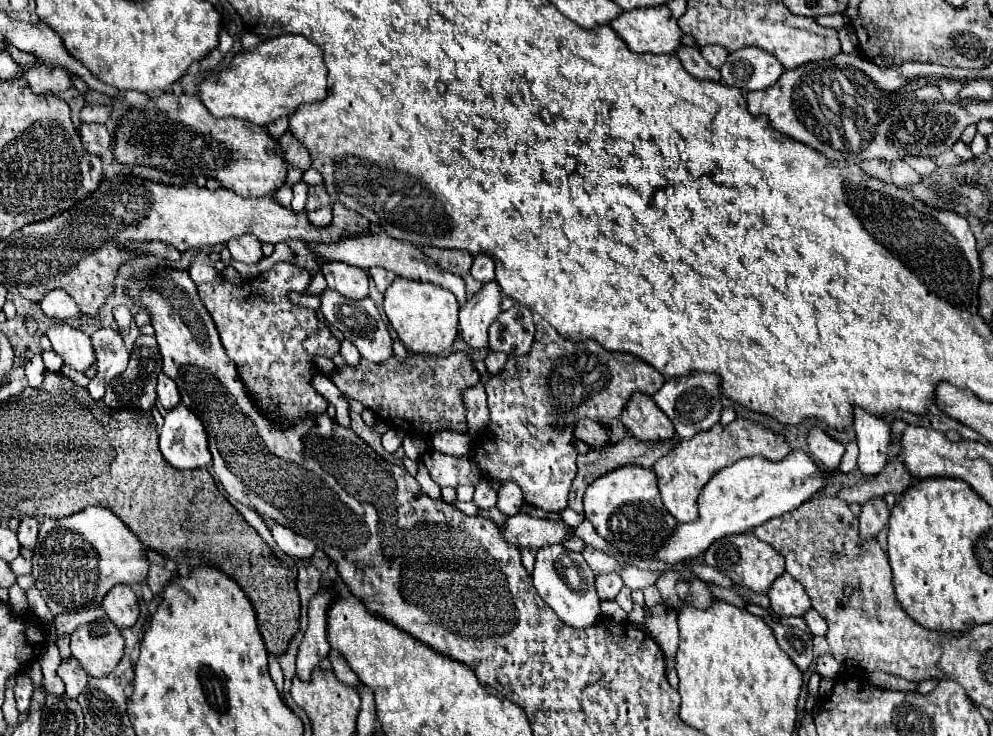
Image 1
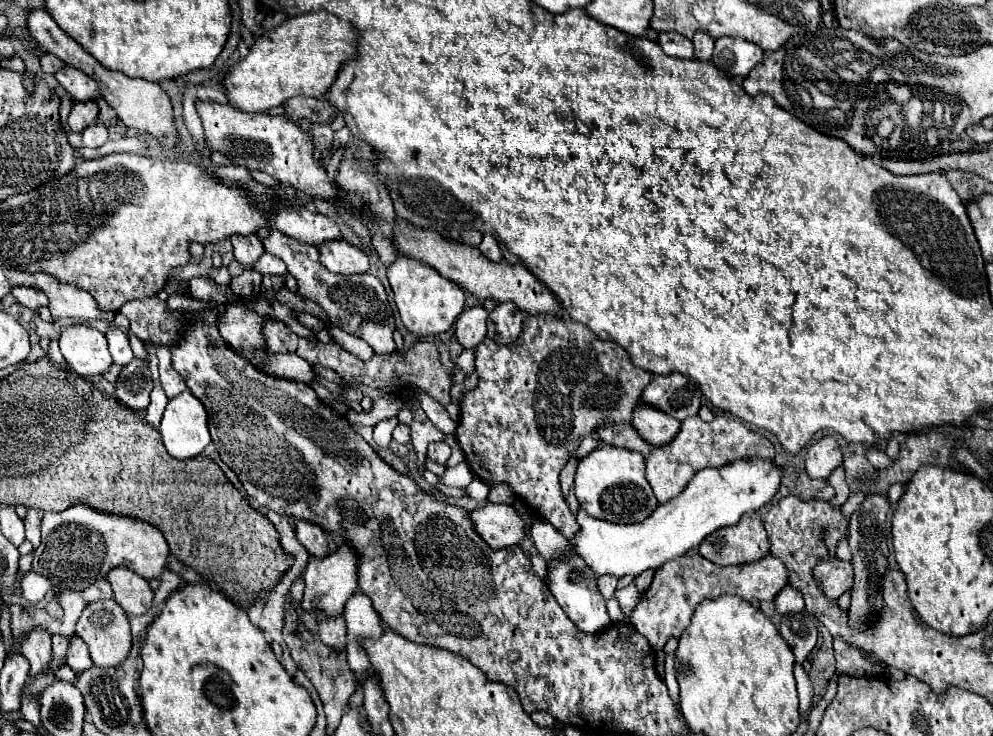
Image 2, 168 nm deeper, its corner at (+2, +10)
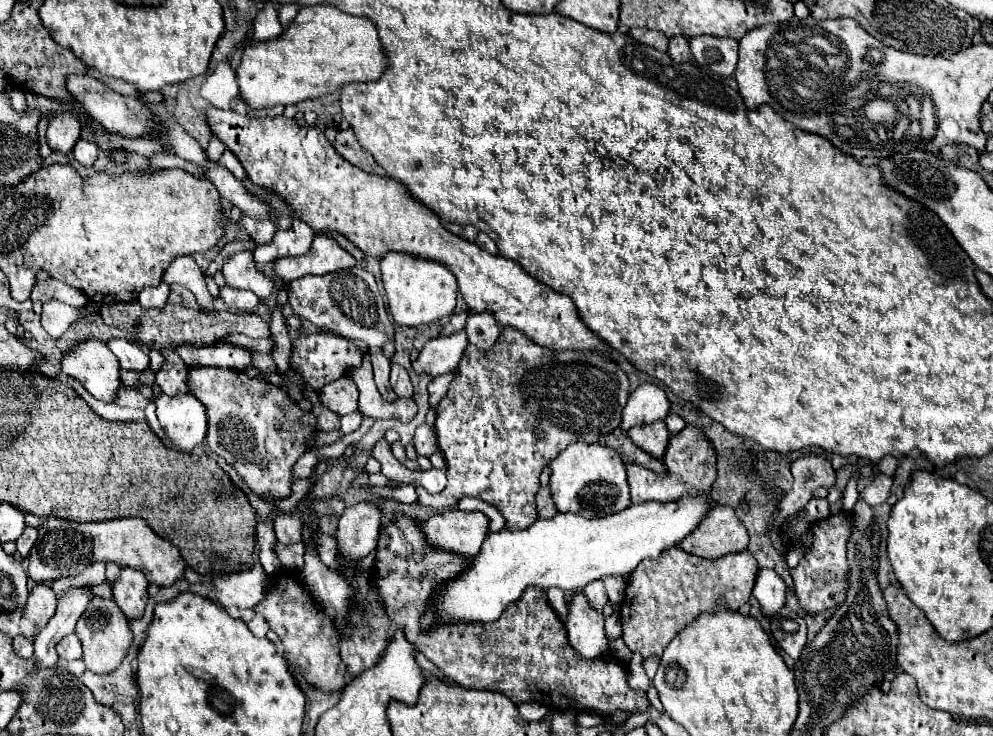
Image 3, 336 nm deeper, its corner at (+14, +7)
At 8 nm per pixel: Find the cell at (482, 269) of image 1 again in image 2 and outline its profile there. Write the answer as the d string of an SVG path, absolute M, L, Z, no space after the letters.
M484 234L484 240L482 240L482 244L480 244L478 248L480 248L480 250L484 252L484 256L490 258L492 262L500 262L500 260L502 260L502 250L500 250L500 246L498 246L498 242L496 242L494 236Z

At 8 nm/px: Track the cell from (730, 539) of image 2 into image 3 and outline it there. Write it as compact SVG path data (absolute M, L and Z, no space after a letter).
M716 505L708 517L686 537L680 547L702 559L720 559L748 547L748 531L728 505Z

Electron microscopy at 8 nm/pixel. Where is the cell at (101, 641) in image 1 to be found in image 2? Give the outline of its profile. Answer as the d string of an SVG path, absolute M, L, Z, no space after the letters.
M114 598L96 600L90 606L86 606L76 624L76 634L88 644L92 662L96 666L120 666L130 656L130 650L132 650L130 624L128 624L126 612L120 608L120 604L116 604Z

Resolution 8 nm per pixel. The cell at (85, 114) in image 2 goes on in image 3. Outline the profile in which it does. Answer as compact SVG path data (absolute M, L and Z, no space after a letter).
M60 113L54 119L50 119L46 137L54 151L68 153L68 151L72 151L74 143L80 139L80 131L82 131L82 125L76 115Z

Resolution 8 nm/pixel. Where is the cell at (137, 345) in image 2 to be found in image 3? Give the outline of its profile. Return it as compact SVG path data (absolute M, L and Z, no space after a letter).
M139 385L137 392L156 404L156 415L160 427L166 431L168 439L180 451L192 451L200 445L206 437L206 409L204 405L194 399L194 395L160 395L154 397L152 389L146 385Z

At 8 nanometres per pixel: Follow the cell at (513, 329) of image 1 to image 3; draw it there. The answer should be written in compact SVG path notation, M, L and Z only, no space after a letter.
M488 311L470 315L464 329L468 333L468 341L472 345L476 345L478 349L484 349L484 351L492 349L498 335L500 335L500 325L498 325L496 317Z

